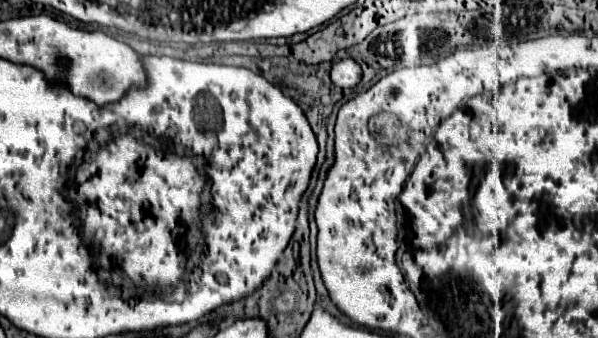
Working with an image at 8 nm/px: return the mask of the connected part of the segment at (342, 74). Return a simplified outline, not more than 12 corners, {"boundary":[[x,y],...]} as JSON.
{"boundary":[[350,57],[332,63],[332,83],[356,87],[360,65]]}

